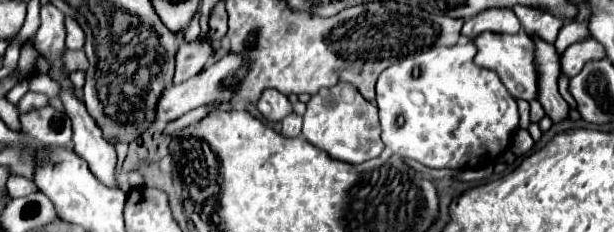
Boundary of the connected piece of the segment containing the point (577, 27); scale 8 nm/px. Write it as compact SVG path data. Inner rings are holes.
M585 17L583 21L569 21L561 27L559 31L559 37L555 41L555 49L557 49L557 55L561 57L563 51L573 45L573 43L579 43L583 39L589 37L589 29L587 29L587 23L589 23L589 17Z

